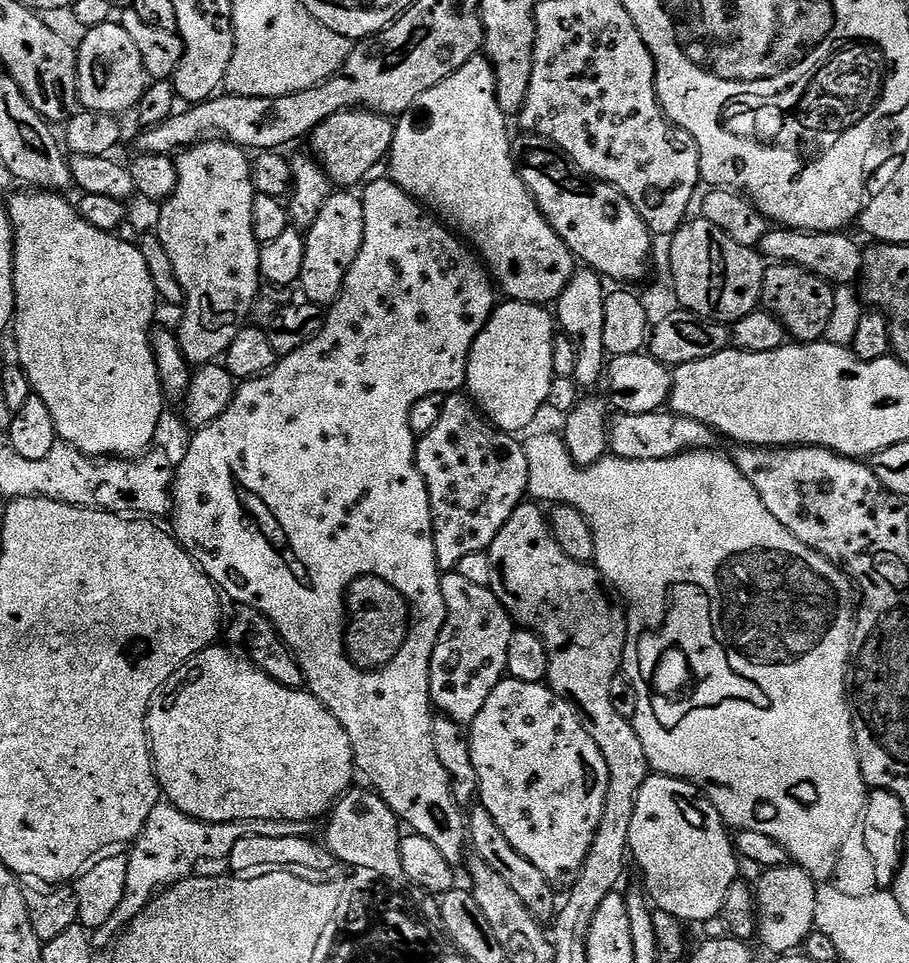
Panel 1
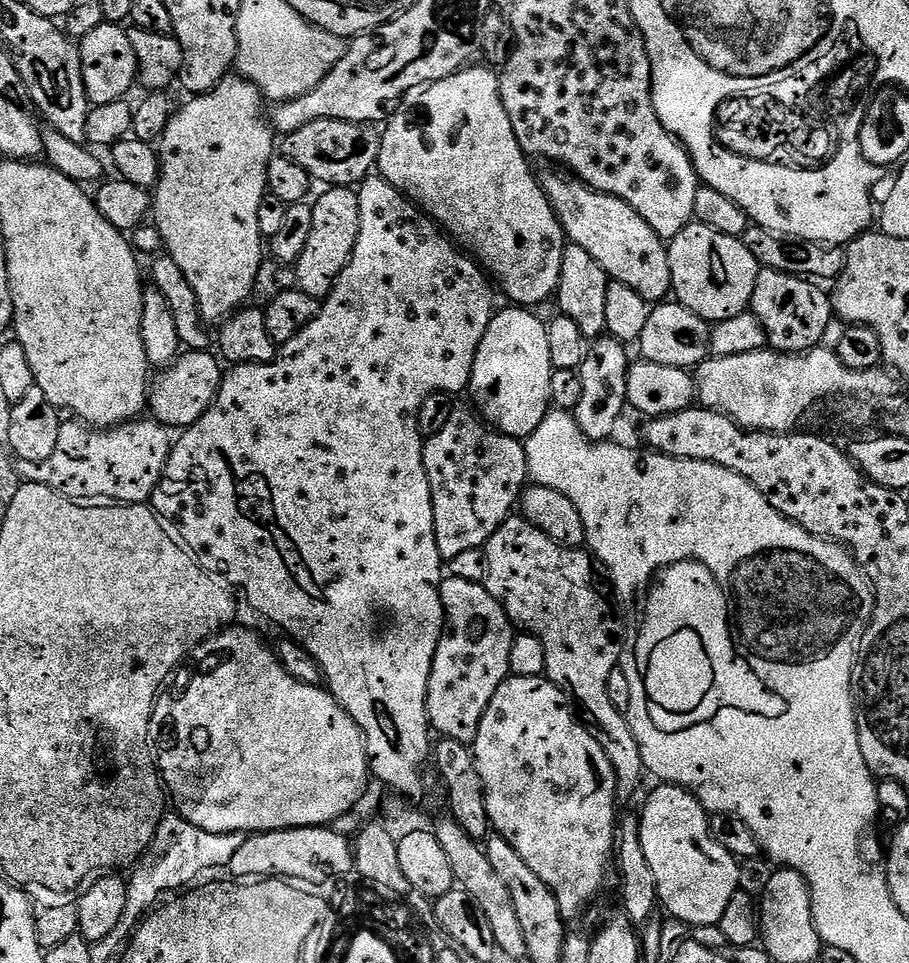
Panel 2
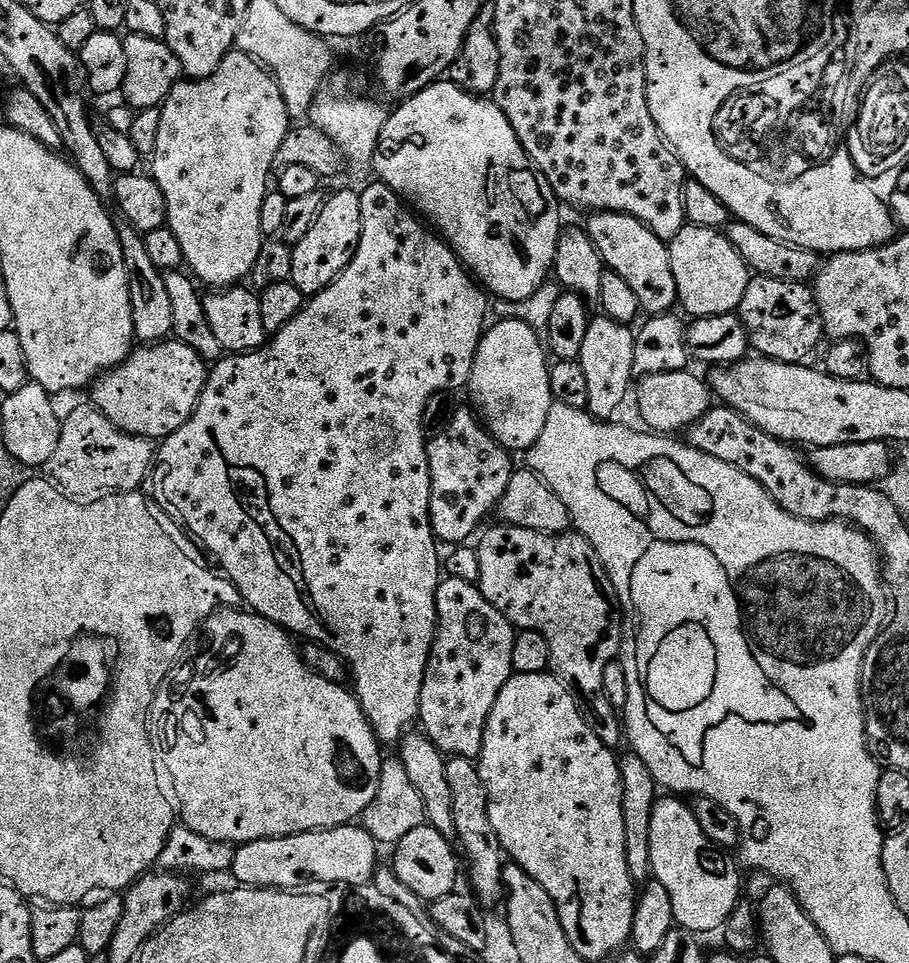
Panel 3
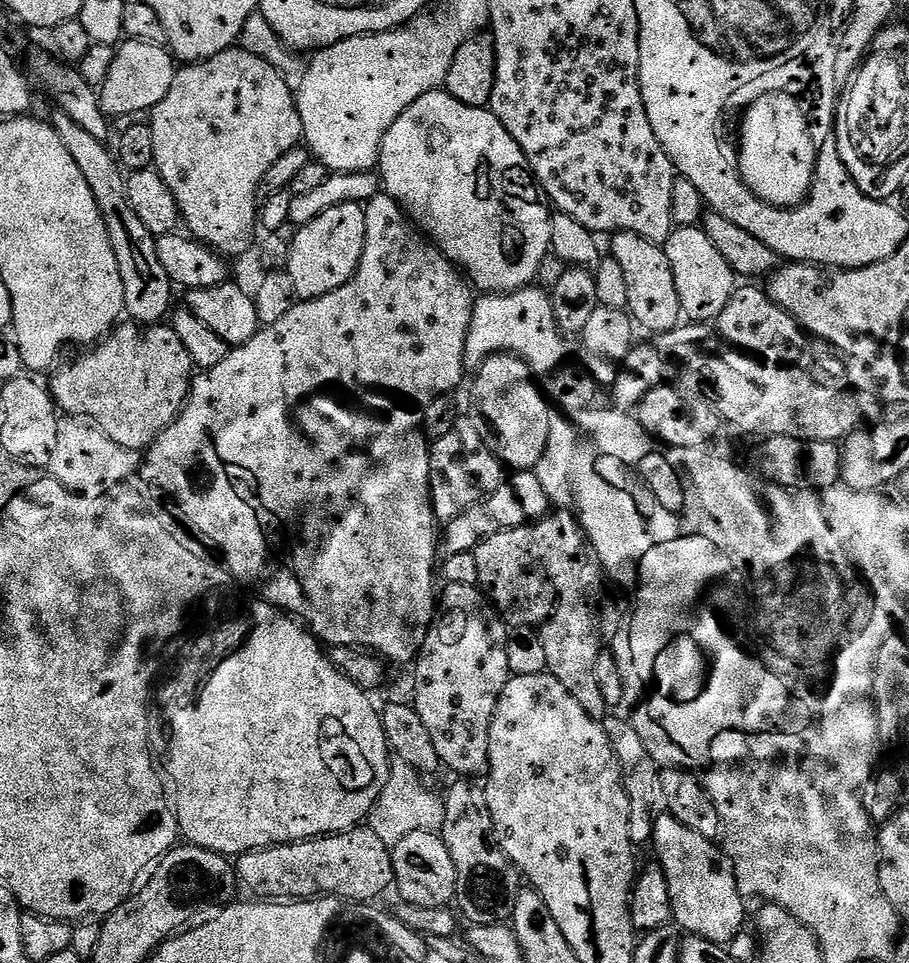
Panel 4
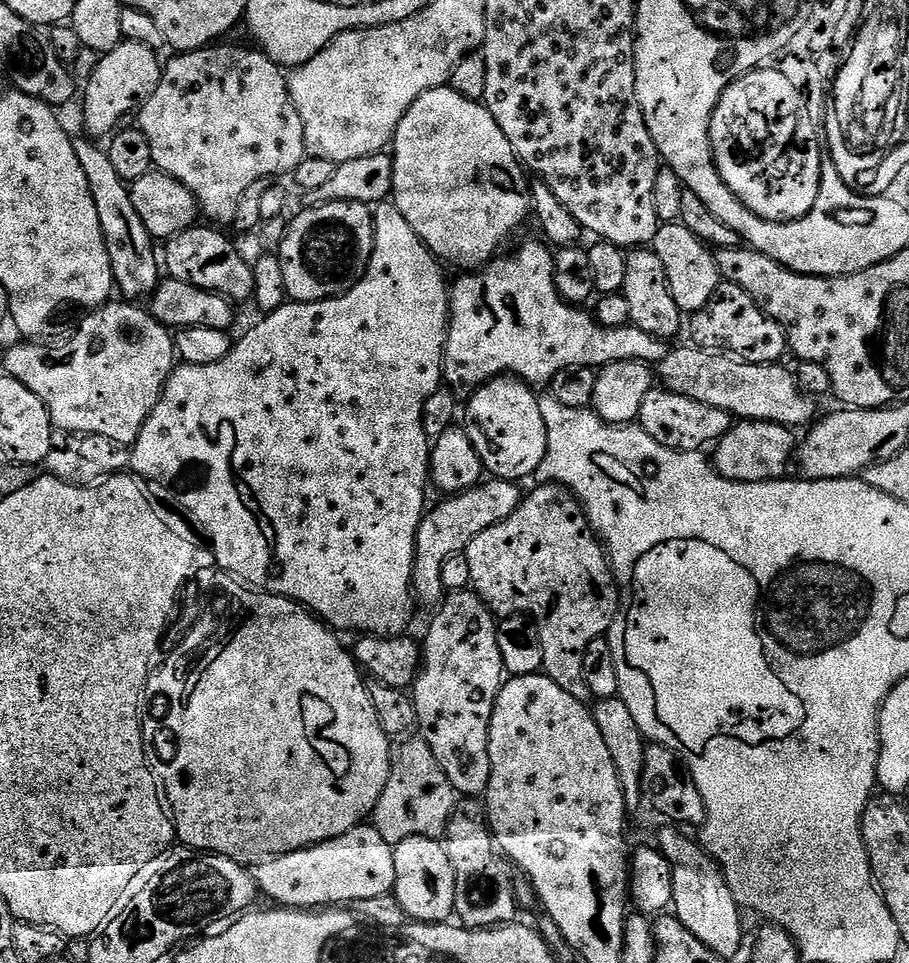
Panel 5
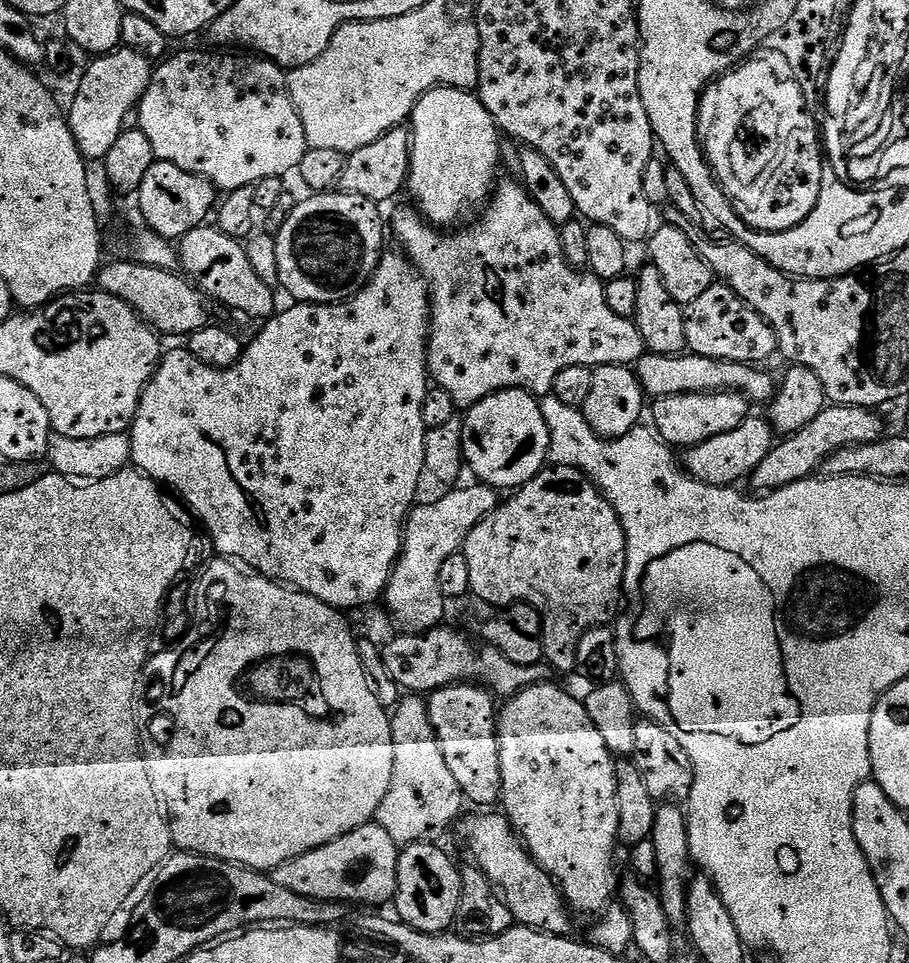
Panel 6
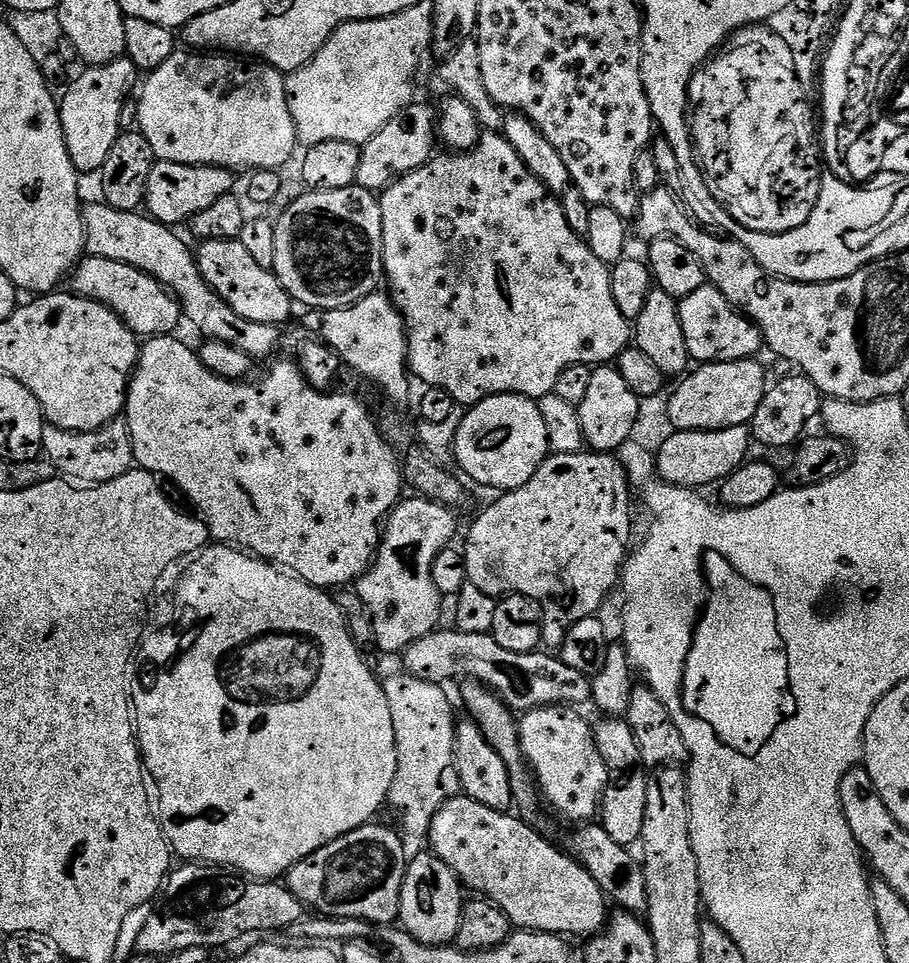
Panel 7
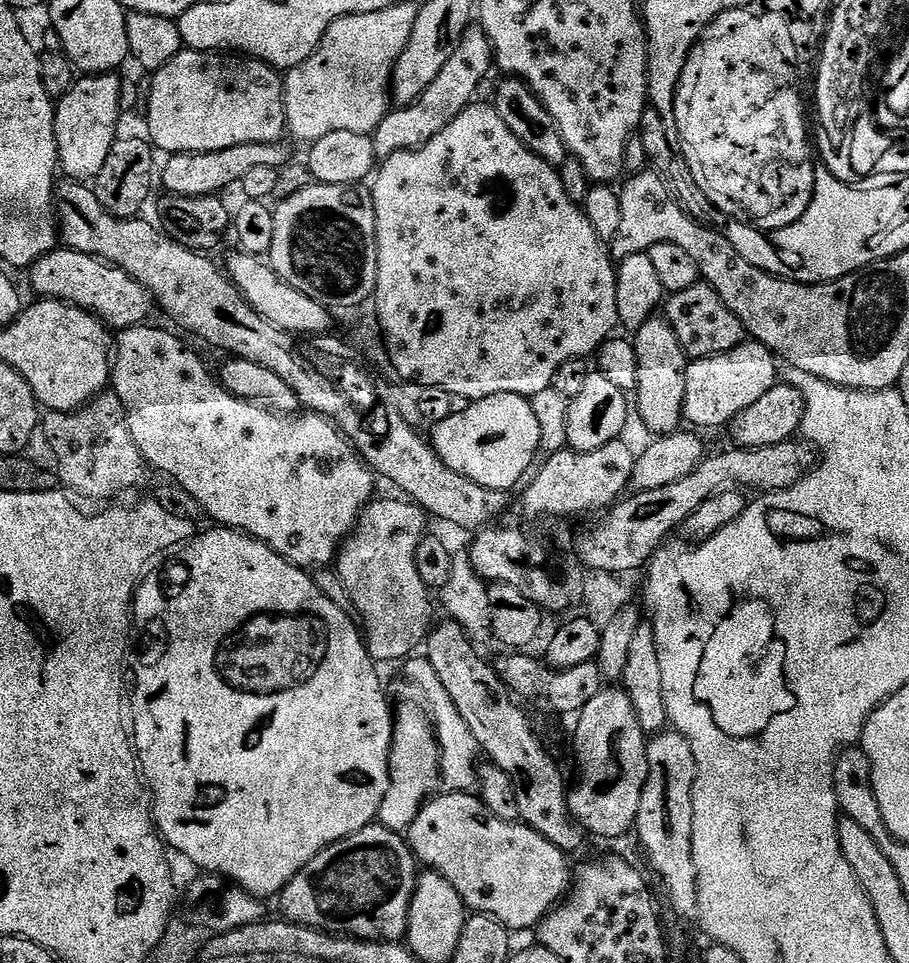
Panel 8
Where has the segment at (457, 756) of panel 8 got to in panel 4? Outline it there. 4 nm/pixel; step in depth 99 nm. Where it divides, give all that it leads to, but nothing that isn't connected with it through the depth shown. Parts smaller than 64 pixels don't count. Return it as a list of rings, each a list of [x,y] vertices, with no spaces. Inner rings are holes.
[[[393,755],[388,765],[388,781],[374,802],[372,813],[368,815],[367,827],[382,838],[382,842],[394,846],[406,838],[406,834],[419,832],[439,833],[444,824],[444,802],[441,793],[424,785],[425,777],[410,767],[402,758]]]

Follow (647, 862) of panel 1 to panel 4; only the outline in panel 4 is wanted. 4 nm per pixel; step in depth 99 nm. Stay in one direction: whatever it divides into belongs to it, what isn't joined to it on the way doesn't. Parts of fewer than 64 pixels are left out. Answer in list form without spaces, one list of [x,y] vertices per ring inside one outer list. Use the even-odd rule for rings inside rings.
[[[667,814],[655,817],[652,825],[651,847],[656,847],[655,859],[660,868],[665,872],[666,882],[669,883],[670,902],[672,903],[672,915],[675,923],[685,933],[701,936],[715,944],[726,946],[745,927],[744,904],[745,897],[740,895],[736,871],[728,860],[728,853],[717,841],[702,838],[702,834],[694,834],[690,826],[682,826],[678,818]]]

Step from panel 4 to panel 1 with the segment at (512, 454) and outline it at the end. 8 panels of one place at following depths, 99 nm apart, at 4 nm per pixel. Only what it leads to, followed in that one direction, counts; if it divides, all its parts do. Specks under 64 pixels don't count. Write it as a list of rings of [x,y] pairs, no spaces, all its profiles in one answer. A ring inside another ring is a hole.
[[[517,300],[497,303],[492,317],[478,334],[468,359],[468,382],[466,392],[477,408],[503,432],[520,434],[523,428],[531,429],[536,415],[545,411],[550,386],[554,379],[554,342],[558,335],[554,316],[543,304],[527,304]]]

